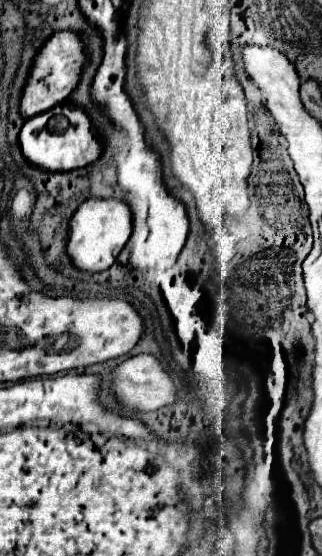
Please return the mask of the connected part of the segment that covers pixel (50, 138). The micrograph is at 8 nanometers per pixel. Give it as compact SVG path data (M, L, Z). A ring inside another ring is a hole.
M62 102L24 122L20 130L20 148L30 164L48 172L68 172L76 170L72 166L88 166L94 162L102 152L102 142L92 132L86 112L74 102Z

